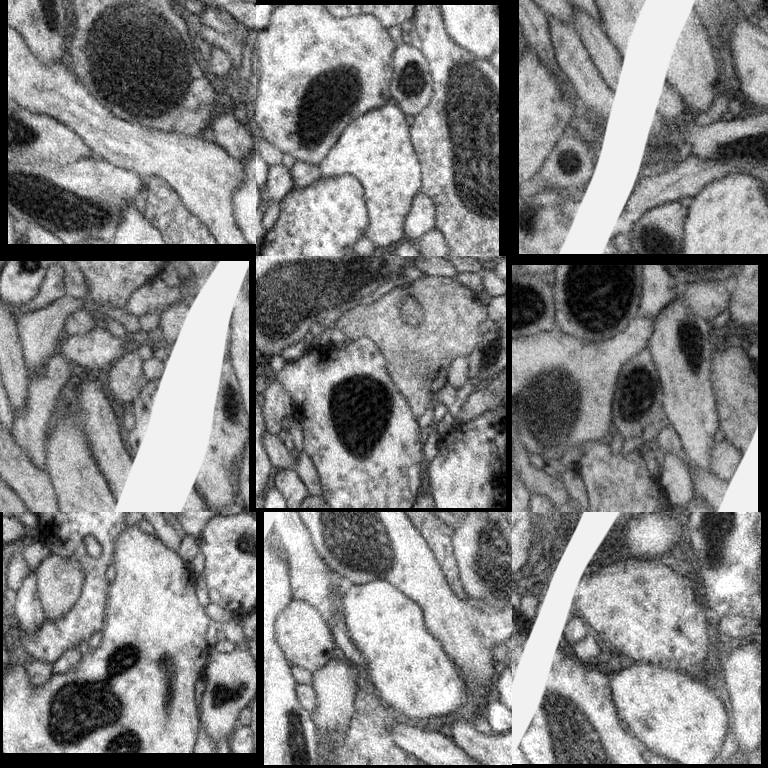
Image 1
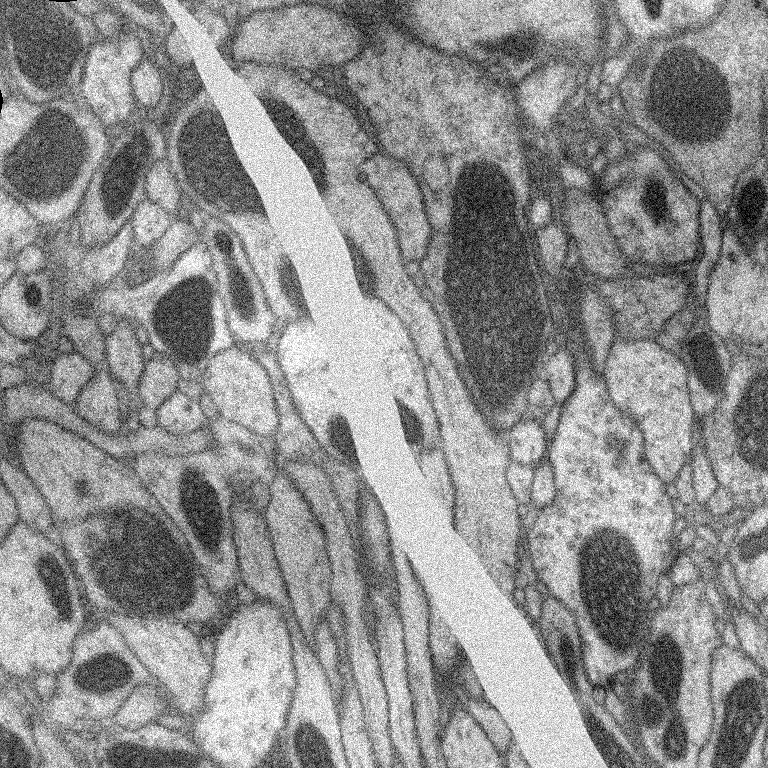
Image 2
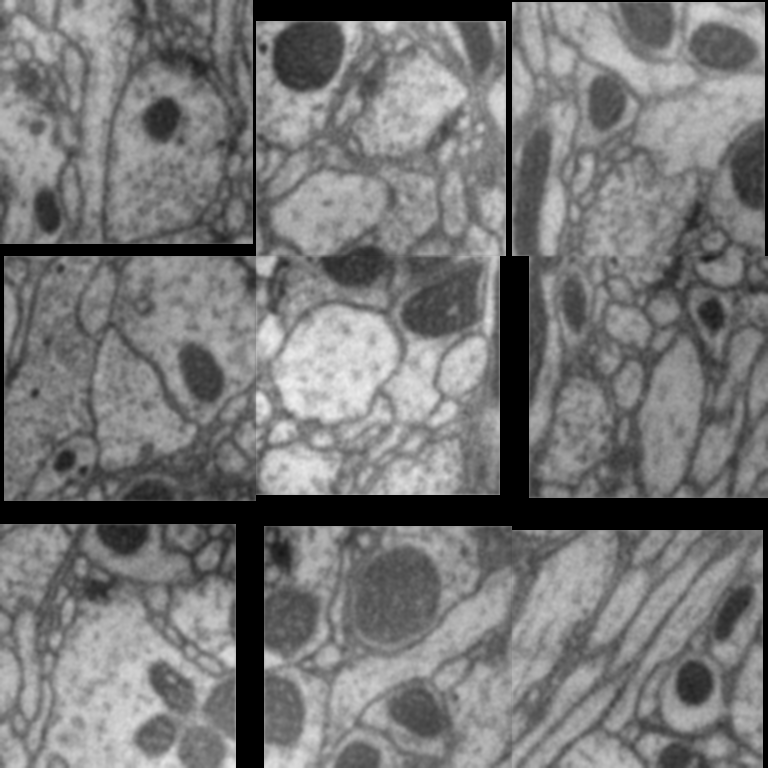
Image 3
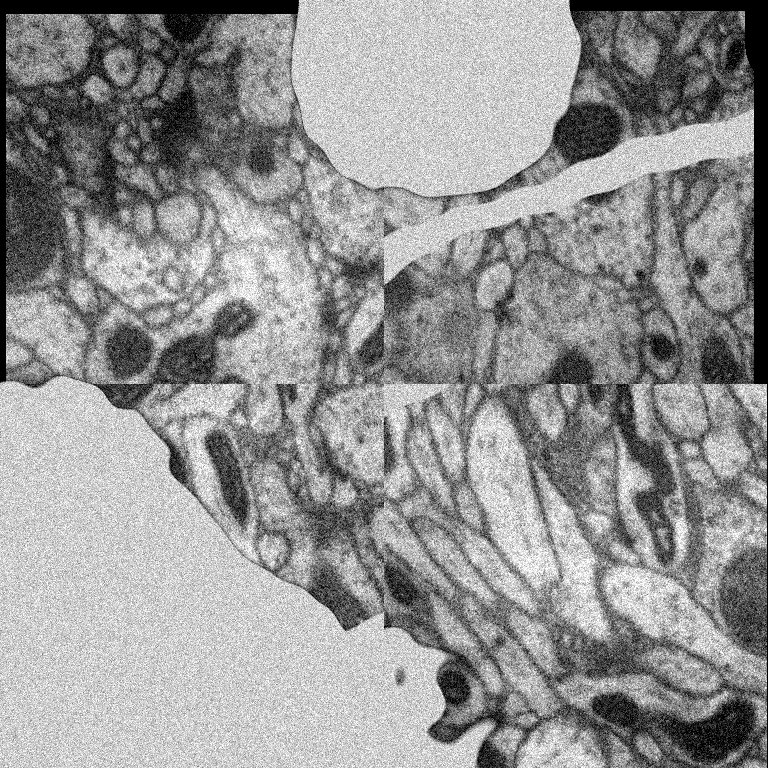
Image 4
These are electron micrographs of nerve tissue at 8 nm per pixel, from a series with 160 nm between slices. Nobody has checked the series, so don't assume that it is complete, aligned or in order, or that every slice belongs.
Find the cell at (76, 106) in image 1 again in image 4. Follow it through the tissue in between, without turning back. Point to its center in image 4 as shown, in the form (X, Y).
(661, 609)

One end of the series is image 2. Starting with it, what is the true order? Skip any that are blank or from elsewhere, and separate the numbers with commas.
2, 1, 4, 3

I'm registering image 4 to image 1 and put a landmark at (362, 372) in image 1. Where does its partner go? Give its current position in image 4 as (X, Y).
(590, 104)

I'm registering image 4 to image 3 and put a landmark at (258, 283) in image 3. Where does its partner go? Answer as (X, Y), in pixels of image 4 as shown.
(485, 319)

